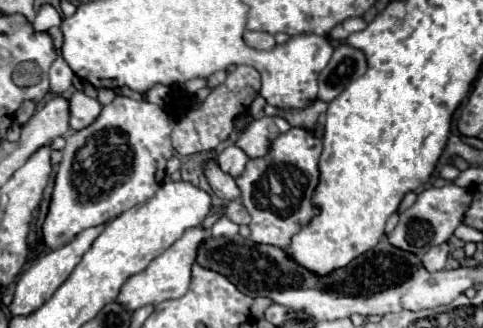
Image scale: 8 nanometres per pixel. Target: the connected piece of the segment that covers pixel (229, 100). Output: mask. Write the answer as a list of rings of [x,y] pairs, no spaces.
[[[245,64],[237,66],[235,72],[231,72],[223,84],[219,84],[217,88],[211,90],[211,94],[203,100],[203,104],[197,110],[185,112],[175,122],[171,140],[173,140],[173,148],[177,150],[177,154],[189,156],[189,154],[197,154],[197,152],[203,152],[203,150],[217,148],[231,134],[233,118],[243,114],[249,108],[249,104],[259,94],[259,88],[261,88],[259,72],[253,66],[245,66]]]

